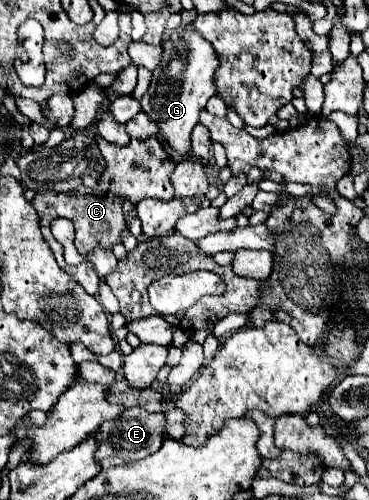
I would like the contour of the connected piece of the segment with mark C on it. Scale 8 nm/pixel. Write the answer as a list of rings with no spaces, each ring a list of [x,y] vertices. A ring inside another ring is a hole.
[[[97,137],[97,145],[99,145],[101,155],[105,155],[105,161],[107,161],[107,169],[101,175],[101,181],[99,181],[97,187],[91,187],[91,189],[89,187],[77,187],[75,191],[69,191],[69,193],[49,191],[49,193],[41,193],[33,201],[33,207],[37,209],[37,213],[41,217],[41,233],[43,233],[45,241],[49,243],[51,251],[55,253],[57,263],[67,273],[71,273],[83,285],[83,289],[89,295],[95,295],[99,291],[99,277],[97,277],[93,265],[89,261],[83,261],[77,267],[69,267],[65,263],[63,245],[57,239],[53,239],[53,235],[51,235],[53,219],[65,217],[65,219],[73,221],[73,225],[75,225],[75,247],[83,257],[87,253],[91,253],[97,245],[111,249],[113,243],[121,241],[121,233],[127,231],[127,221],[121,213],[121,199],[127,197],[133,203],[137,203],[145,197],[155,197],[155,199],[161,199],[161,201],[173,199],[173,187],[171,187],[169,177],[175,169],[173,159],[167,155],[165,147],[155,137],[151,137],[147,141],[135,141],[133,139],[129,145],[123,145],[123,147],[107,143],[105,139]]]

